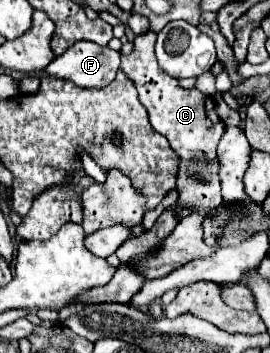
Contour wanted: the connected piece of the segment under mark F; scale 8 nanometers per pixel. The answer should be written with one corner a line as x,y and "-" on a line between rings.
76,41
66,53
54,57
42,73
48,77
58,77
74,81
80,87
104,87
108,85
120,67
120,53
94,45
92,41

